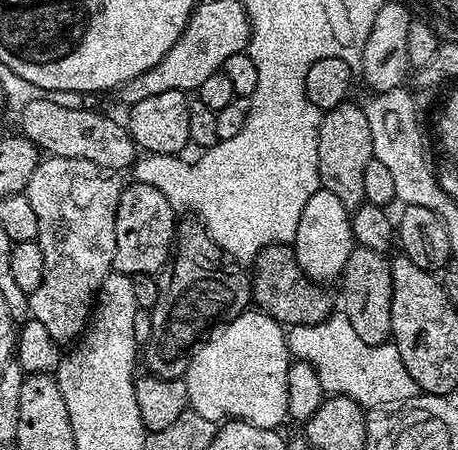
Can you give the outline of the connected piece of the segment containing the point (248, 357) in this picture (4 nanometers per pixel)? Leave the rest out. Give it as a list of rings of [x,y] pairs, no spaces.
[[[246,310],[243,314],[239,314],[239,318],[235,318],[231,323],[224,324],[222,328],[217,329],[204,344],[201,349],[193,355],[193,361],[189,363],[189,371],[185,373],[183,379],[187,386],[187,394],[189,395],[189,408],[194,412],[203,414],[203,418],[214,422],[224,422],[230,420],[242,420],[248,424],[254,424],[260,428],[280,429],[281,423],[286,423],[289,411],[287,410],[287,370],[291,363],[289,354],[289,342],[287,339],[286,329],[275,318],[271,318],[266,312],[260,310]]]

